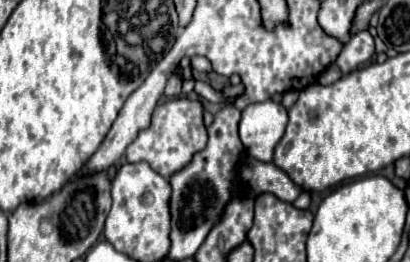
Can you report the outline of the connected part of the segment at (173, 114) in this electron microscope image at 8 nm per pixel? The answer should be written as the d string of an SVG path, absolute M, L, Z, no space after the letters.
M175 97L171 101L165 101L155 107L151 125L137 135L137 139L127 147L127 161L137 163L145 161L151 165L153 171L157 171L163 177L171 177L173 173L181 171L195 153L205 149L207 143L207 129L203 125L203 103L191 101L187 97Z

